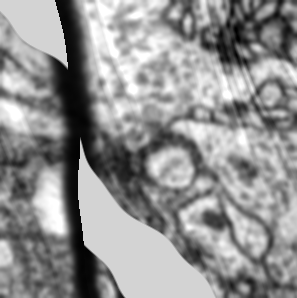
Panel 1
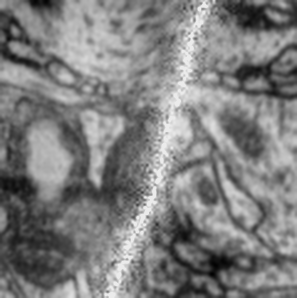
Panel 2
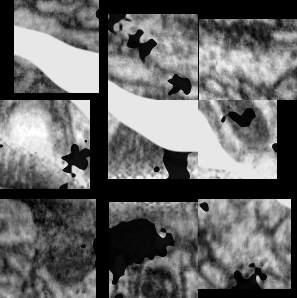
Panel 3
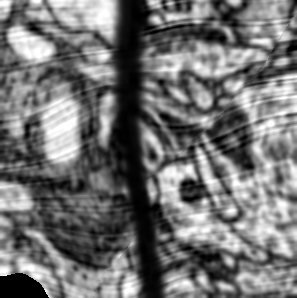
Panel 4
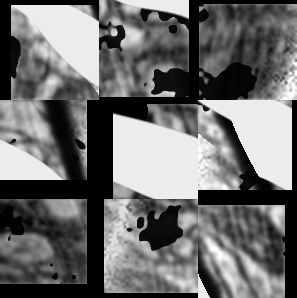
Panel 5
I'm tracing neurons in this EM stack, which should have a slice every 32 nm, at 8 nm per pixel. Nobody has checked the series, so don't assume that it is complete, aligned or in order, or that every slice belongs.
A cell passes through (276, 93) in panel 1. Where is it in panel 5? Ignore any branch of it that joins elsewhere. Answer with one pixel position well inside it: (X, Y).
(183, 247)

